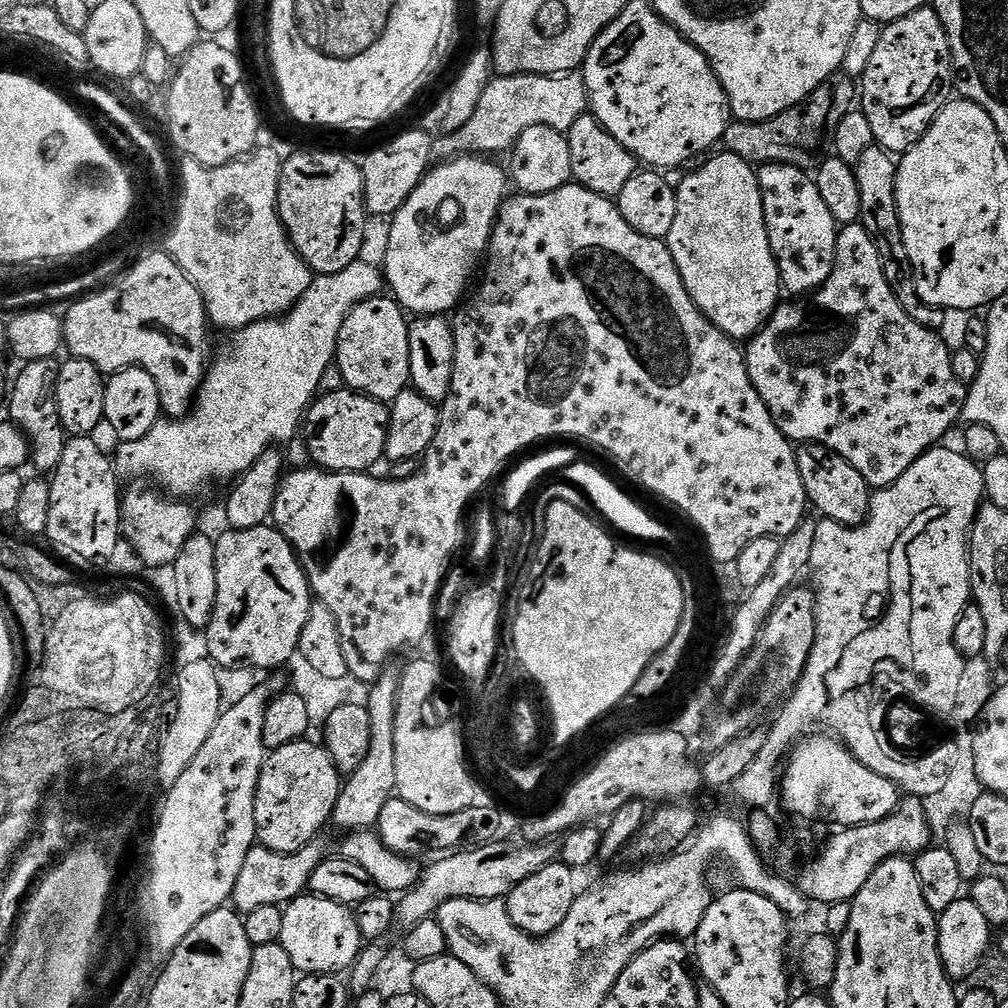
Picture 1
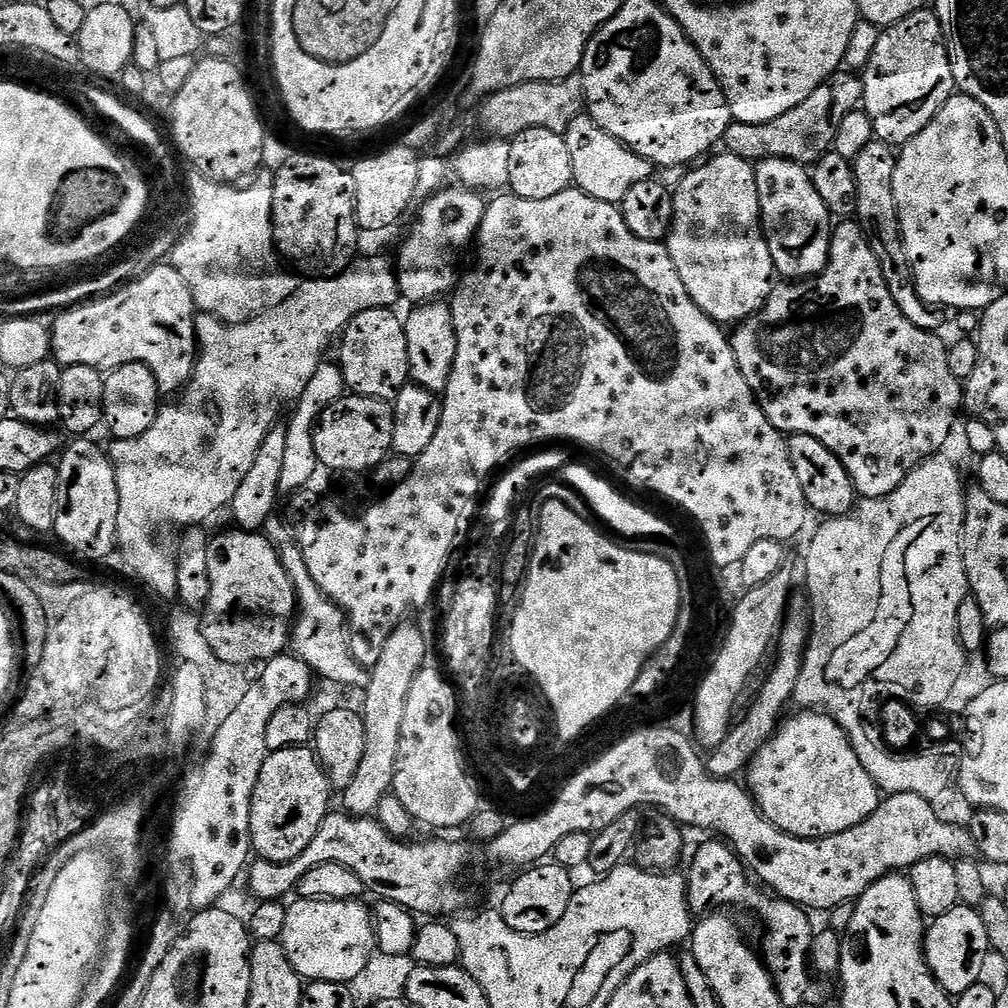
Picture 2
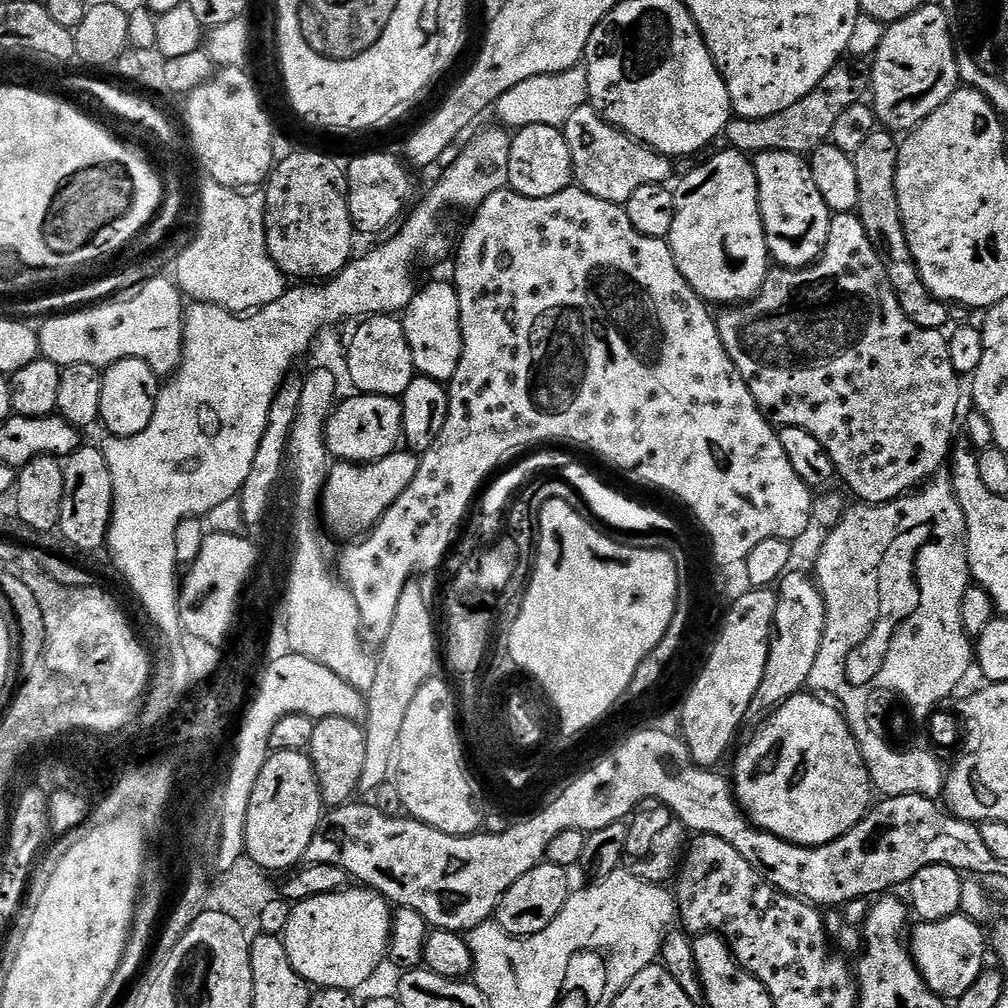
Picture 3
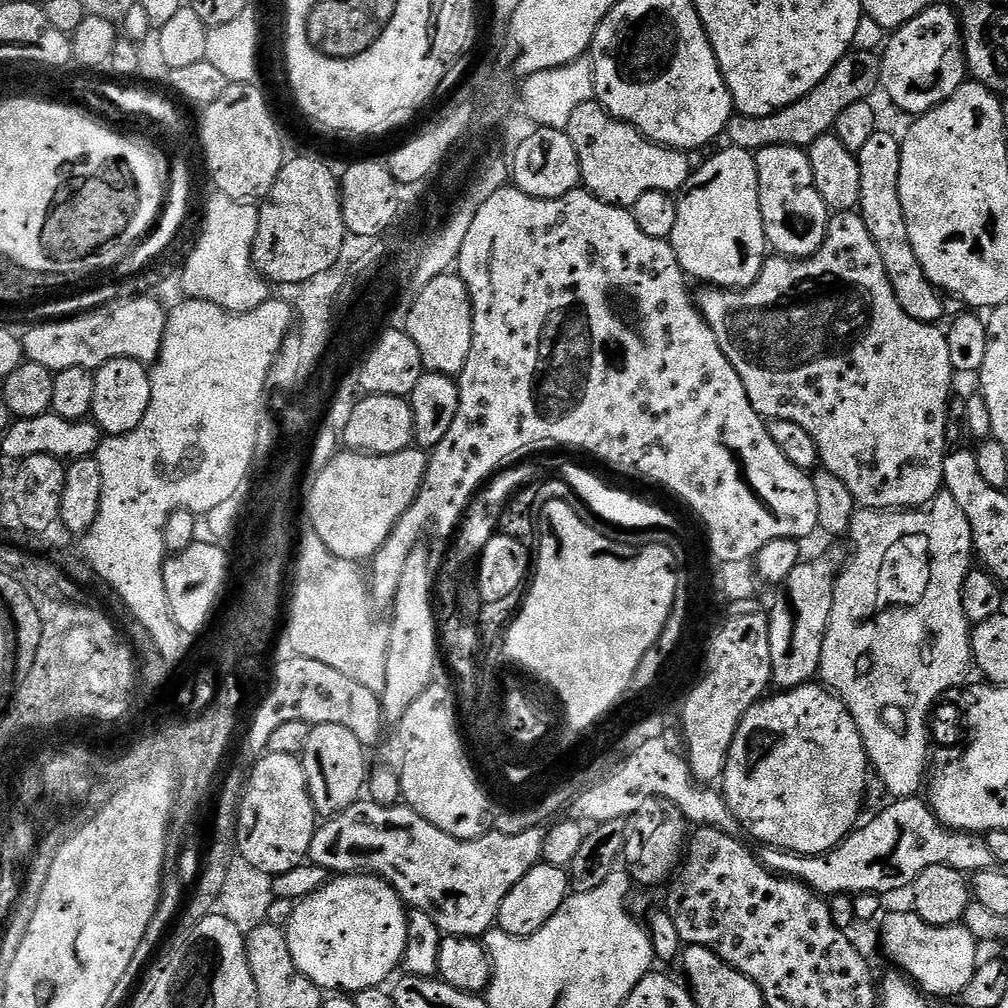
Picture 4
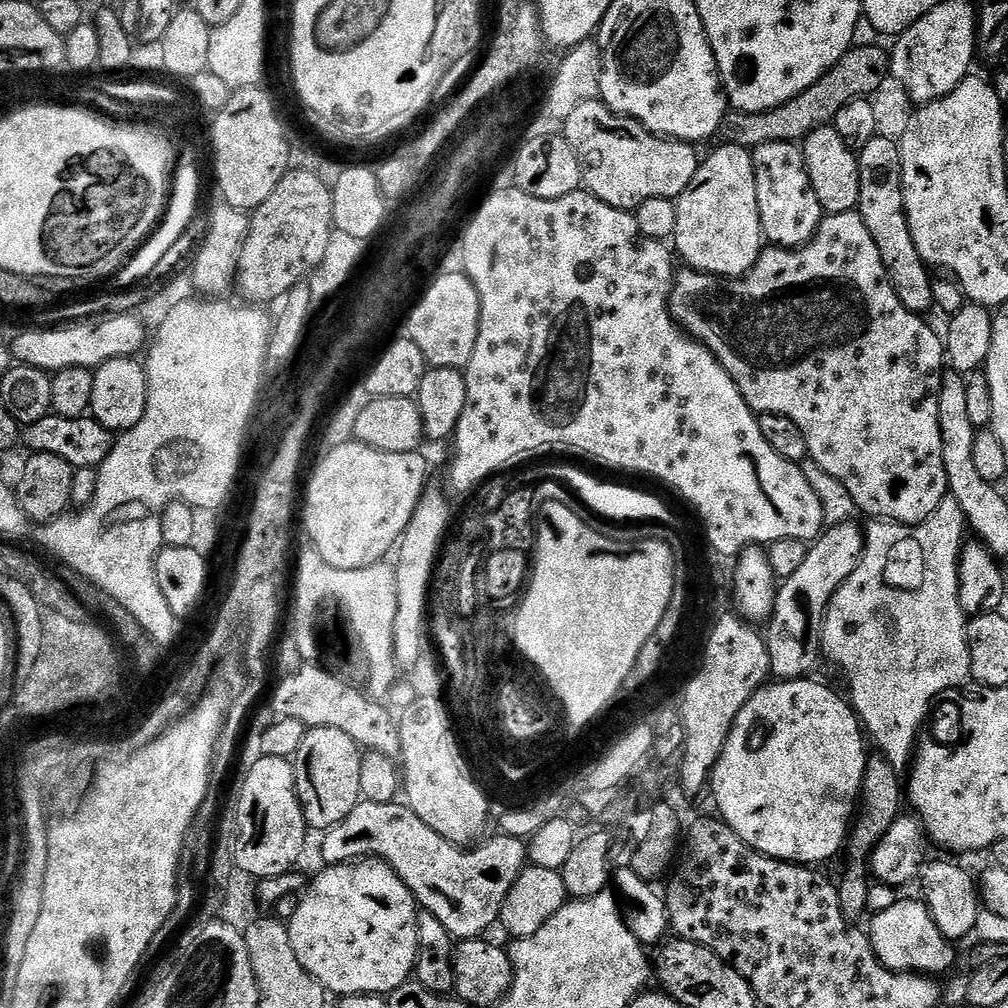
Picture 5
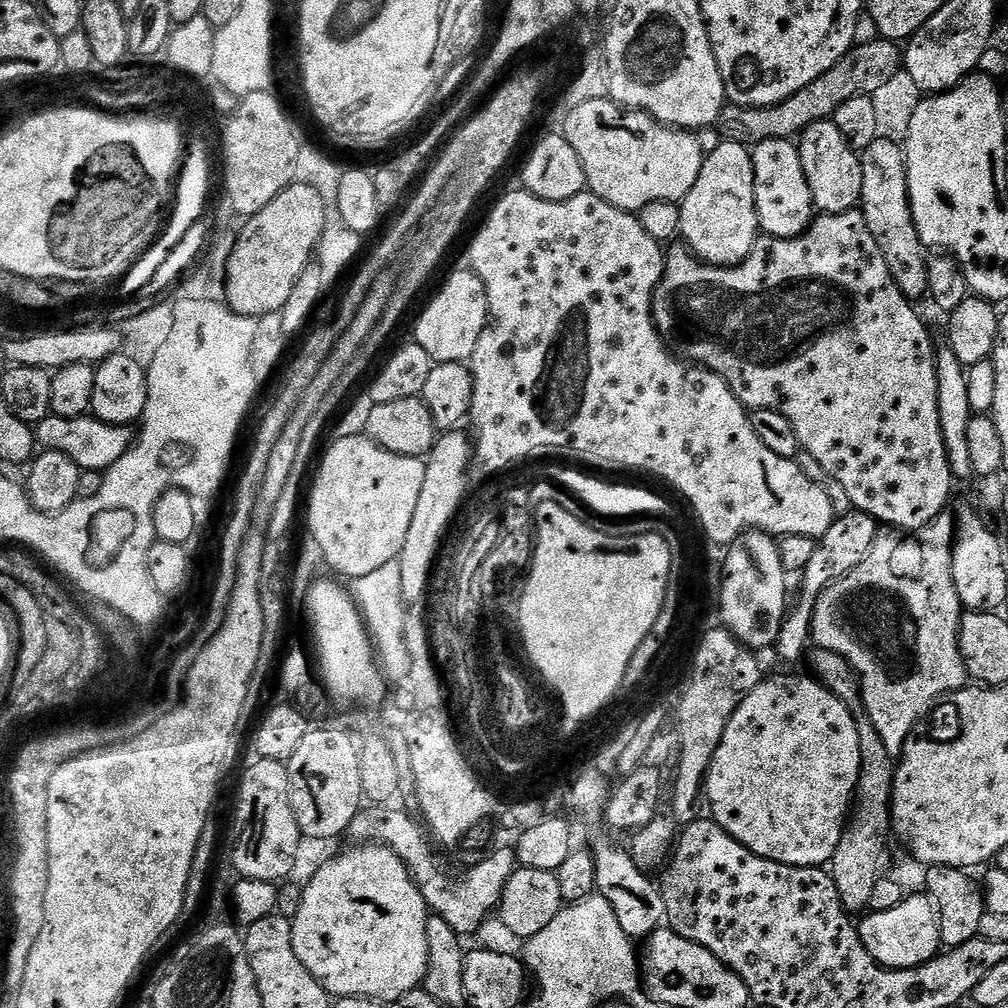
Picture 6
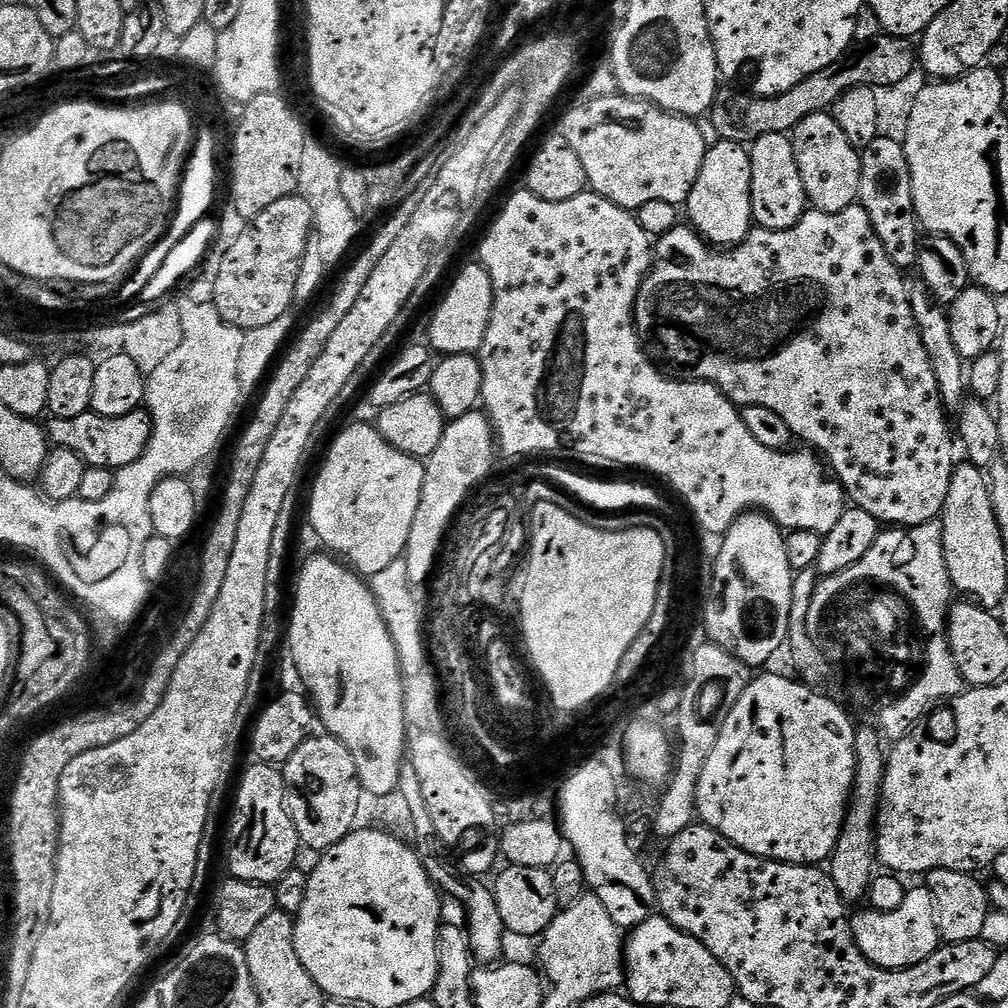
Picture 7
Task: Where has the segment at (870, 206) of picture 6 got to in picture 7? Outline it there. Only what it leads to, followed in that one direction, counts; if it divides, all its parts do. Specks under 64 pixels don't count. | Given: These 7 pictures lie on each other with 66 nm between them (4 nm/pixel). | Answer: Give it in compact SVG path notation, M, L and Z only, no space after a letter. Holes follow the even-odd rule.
M875 136L860 152L862 178L858 203L870 214L870 226L878 234L878 242L890 254L890 262L902 270L915 269L919 254L922 229L916 219L914 206L914 186L910 178L910 162L906 162L906 150L903 144L894 142L894 138Z

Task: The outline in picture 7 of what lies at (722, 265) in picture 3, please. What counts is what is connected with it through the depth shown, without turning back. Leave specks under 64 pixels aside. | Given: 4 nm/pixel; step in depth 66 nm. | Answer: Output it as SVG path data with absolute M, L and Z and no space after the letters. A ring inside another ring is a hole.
M717 139L715 143L709 147L702 170L698 170L698 178L688 195L686 220L709 244L735 246L743 242L754 227L750 198L750 151L733 140Z

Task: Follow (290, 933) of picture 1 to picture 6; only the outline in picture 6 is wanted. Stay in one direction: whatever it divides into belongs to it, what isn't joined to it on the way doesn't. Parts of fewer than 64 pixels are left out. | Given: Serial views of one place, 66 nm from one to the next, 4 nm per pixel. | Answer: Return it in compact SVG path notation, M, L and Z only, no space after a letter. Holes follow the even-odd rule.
M381 844L352 846L349 852L326 861L313 874L312 881L303 885L303 890L302 906L298 906L298 914L291 917L294 954L298 954L298 962L314 974L329 994L336 998L365 996L391 1002L423 985L428 965L426 922L430 909L398 854Z

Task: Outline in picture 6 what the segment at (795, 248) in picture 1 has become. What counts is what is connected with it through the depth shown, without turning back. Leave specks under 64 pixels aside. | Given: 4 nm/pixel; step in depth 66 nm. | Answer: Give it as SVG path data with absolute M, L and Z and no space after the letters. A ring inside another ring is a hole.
M770 138L770 142L762 142L751 149L752 161L754 162L754 202L756 203L756 213L760 223L761 233L765 236L774 238L794 238L800 236L812 225L814 219L814 198L810 194L810 182L806 182L806 170L802 170L802 158L800 157L799 147L792 140L782 138Z

